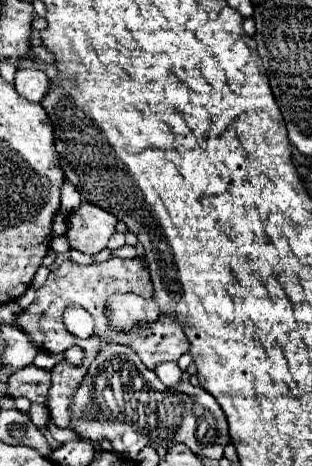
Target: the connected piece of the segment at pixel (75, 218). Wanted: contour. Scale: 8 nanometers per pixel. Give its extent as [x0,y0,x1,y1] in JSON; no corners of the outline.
[66,202,118,254]

